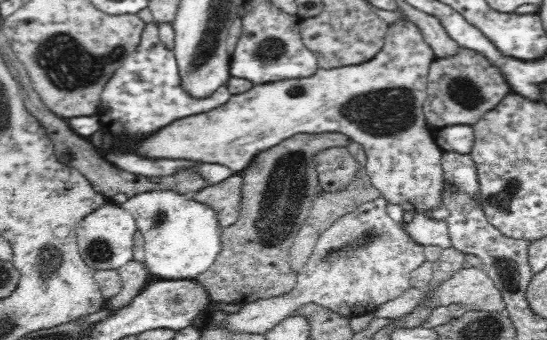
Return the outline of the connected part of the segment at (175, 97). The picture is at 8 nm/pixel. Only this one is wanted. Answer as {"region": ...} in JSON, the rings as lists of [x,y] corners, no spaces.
{"region":[[[155,22],[147,23],[142,30],[139,44],[133,52],[121,60],[121,68],[111,76],[101,96],[101,110],[109,114],[111,120],[101,120],[103,126],[115,136],[127,136],[139,140],[147,134],[159,132],[173,121],[213,110],[227,102],[232,94],[225,84],[219,86],[211,95],[195,98],[182,86],[179,67],[174,51],[169,50],[159,36],[159,27]]]}

